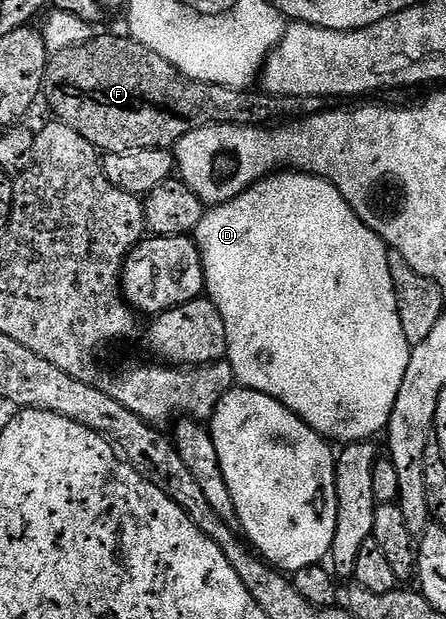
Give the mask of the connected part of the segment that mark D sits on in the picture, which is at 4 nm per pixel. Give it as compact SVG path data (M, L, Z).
M272 173L266 179L260 179L245 193L241 193L233 201L228 203L220 203L212 206L210 209L204 210L203 220L197 225L197 229L193 233L195 246L199 249L199 255L203 258L203 281L205 284L206 298L210 299L211 304L221 313L221 321L225 321L225 337L227 338L227 357L226 362L230 363L233 373L235 374L235 382L240 387L247 387L251 391L260 391L269 397L276 399L281 405L285 405L297 417L301 417L307 424L328 441L334 441L339 445L348 443L358 443L360 441L370 440L371 435L375 435L386 428L387 423L391 419L393 413L393 405L397 401L397 393L401 389L401 381L405 381L405 369L409 369L409 357L411 356L412 344L405 337L405 329L401 329L401 317L397 309L397 297L395 296L395 286L393 285L393 277L389 273L389 250L382 237L373 229L369 229L369 225L365 225L361 221L361 217L357 217L357 213L353 213L353 209L345 201L345 197L341 197L341 193L327 179L322 179L320 175L312 175L310 173Z

